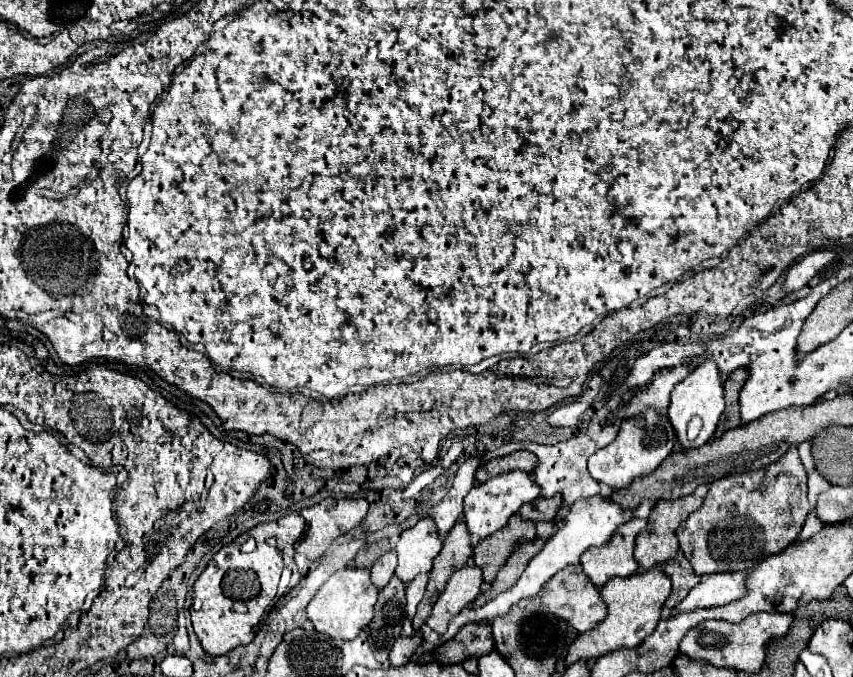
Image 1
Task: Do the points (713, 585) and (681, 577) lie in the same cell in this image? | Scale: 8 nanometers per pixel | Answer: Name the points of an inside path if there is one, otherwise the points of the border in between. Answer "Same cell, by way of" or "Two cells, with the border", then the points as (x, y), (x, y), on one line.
Two cells, with the border (673, 611), (701, 580)

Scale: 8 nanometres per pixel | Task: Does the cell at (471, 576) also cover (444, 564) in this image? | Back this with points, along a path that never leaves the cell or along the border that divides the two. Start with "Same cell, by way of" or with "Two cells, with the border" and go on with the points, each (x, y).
Two cells, with the border (426, 623), (432, 613), (436, 600), (444, 592), (446, 582), (450, 579), (450, 576), (456, 570), (467, 566)

